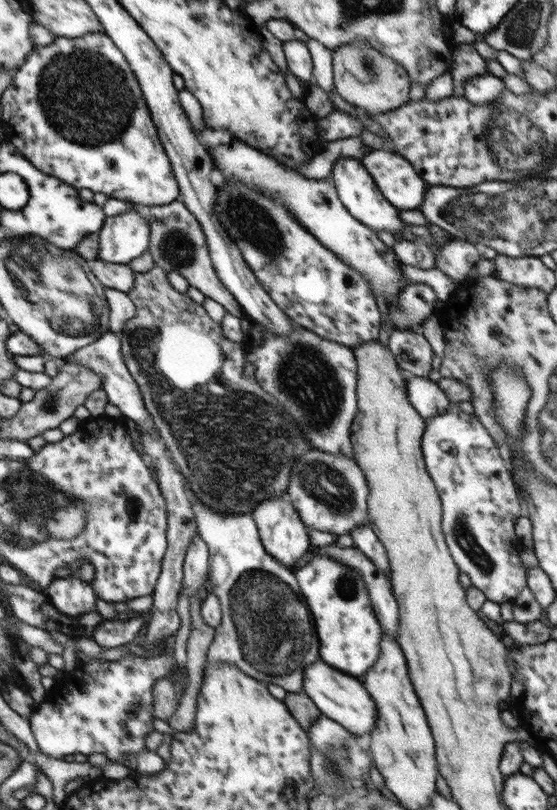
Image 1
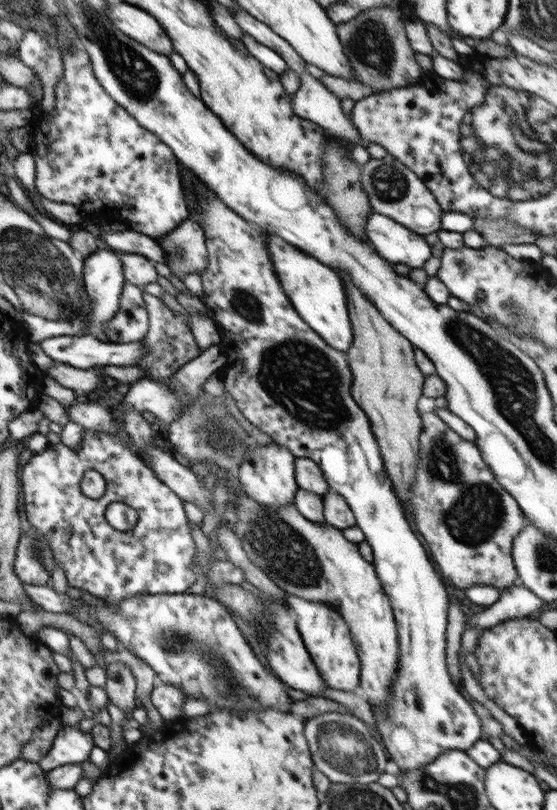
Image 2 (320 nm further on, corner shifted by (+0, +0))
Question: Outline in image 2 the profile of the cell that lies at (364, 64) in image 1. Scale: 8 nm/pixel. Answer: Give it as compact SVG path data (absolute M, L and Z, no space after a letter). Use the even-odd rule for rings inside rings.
M394 7L371 8L361 12L356 18L337 24L337 33L345 48L357 81L371 86L375 92L386 92L400 87L418 84L425 75L416 62L405 29L405 13Z

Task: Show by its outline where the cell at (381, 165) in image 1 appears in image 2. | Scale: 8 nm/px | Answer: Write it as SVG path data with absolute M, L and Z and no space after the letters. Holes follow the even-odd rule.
M390 154L382 159L371 158L362 165L360 174L362 188L376 213L395 220L418 235L426 236L440 231L443 211L436 198L416 173L406 168L397 158Z

